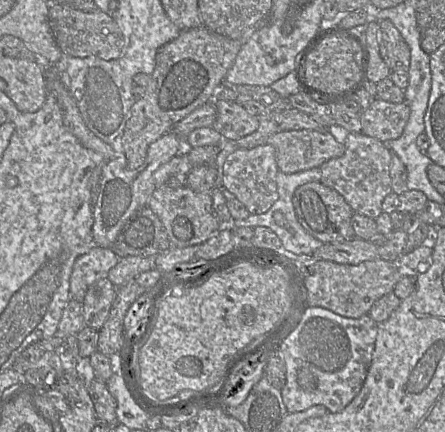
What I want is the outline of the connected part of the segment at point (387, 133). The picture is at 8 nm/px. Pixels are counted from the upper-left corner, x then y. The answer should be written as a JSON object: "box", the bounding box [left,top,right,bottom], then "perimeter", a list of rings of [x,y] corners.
{"box":[361,98,410,142],"perimeter":[[[375,98],[361,116],[362,133],[382,142],[399,138],[410,117],[406,102],[392,103]]]}

